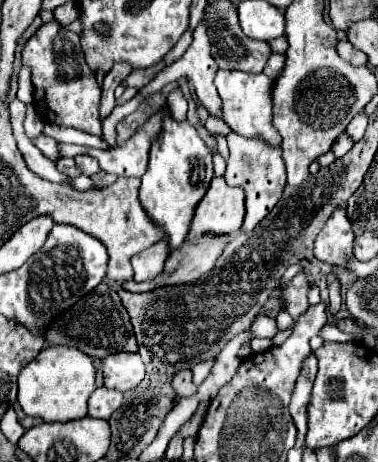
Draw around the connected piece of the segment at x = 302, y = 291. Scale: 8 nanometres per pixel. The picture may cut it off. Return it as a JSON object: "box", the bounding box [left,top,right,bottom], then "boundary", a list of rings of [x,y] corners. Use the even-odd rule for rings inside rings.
{"box":[279,272,309,320],"boundary":[[[301,272],[297,276],[293,276],[287,286],[279,286],[279,298],[283,298],[285,302],[285,312],[293,316],[293,320],[297,320],[295,316],[299,316],[299,312],[307,310],[309,302],[307,302],[307,290],[309,290],[309,282],[307,276]]]}

